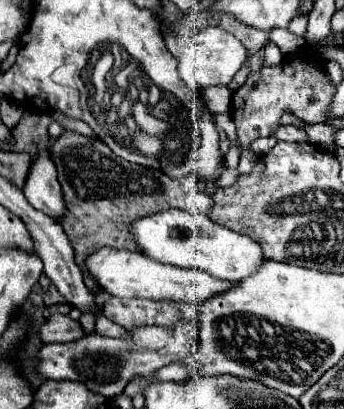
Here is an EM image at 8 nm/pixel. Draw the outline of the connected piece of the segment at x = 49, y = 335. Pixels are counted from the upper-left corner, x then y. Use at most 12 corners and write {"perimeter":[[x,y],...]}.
{"perimeter":[[53,316],[41,328],[43,342],[73,342],[85,336],[69,316]]}

